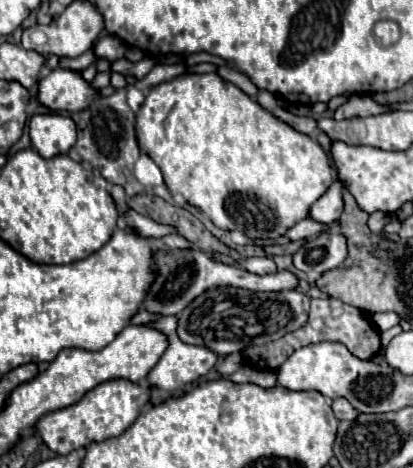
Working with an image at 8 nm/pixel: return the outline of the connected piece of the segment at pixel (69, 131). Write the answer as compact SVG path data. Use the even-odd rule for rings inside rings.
M37 114L31 118L29 134L33 148L43 156L51 158L57 154L67 154L77 140L75 122L59 114Z

